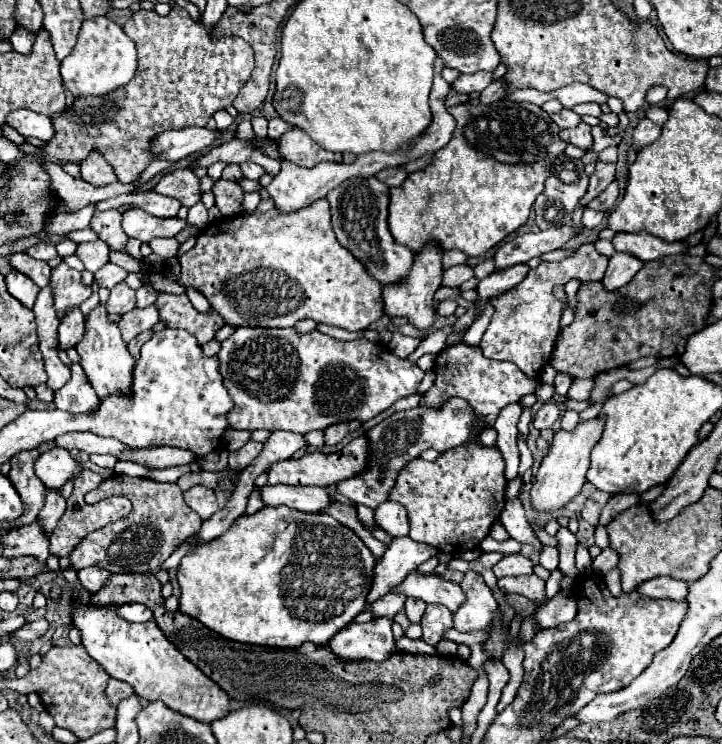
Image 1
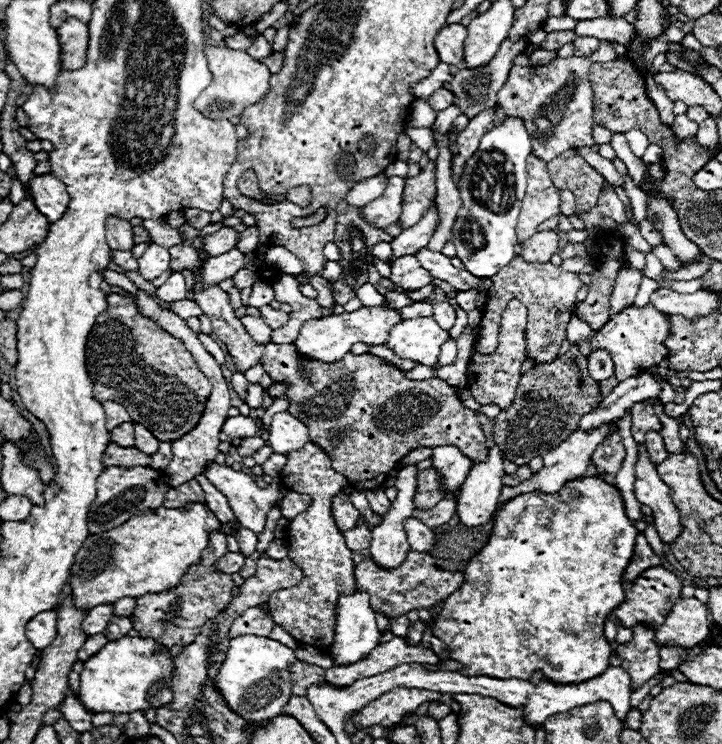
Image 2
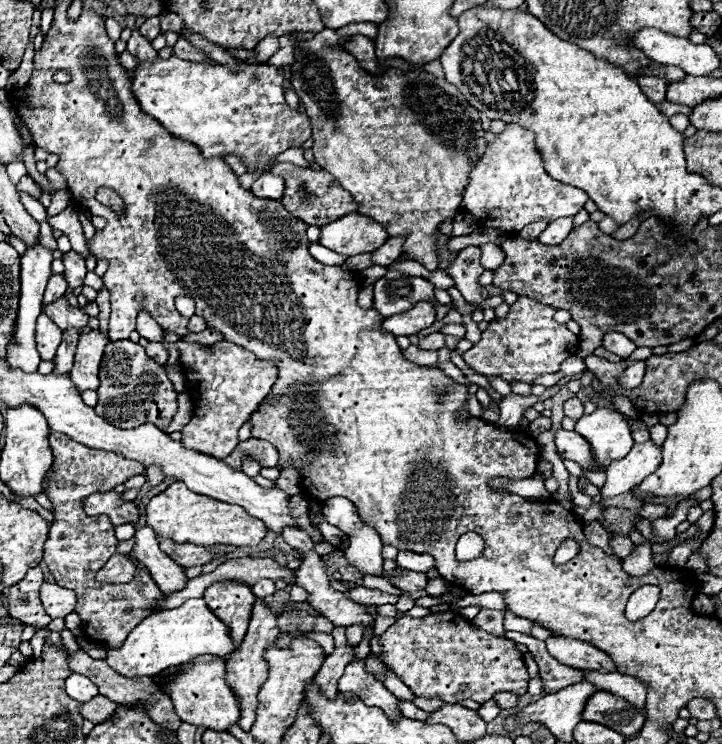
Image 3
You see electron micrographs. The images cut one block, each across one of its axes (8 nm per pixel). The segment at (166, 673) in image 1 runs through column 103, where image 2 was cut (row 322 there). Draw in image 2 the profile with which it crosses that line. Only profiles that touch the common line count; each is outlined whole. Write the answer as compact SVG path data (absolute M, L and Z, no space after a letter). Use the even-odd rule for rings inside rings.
M650 304L642 308L628 306L622 312L610 316L610 320L590 338L590 348L592 352L596 350L610 352L614 362L614 376L618 380L626 380L630 376L646 372L648 366L658 364L666 358L666 346L664 346L666 336L668 336L668 320L664 314L660 314Z

